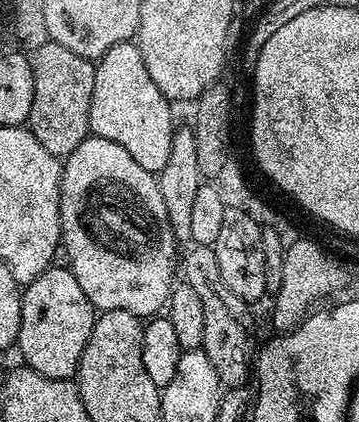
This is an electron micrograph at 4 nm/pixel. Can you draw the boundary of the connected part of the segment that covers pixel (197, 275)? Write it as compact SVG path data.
M190 245L185 259L180 259L179 270L183 280L195 288L199 300L203 300L203 340L201 349L205 351L207 360L219 372L222 387L243 386L250 381L251 371L255 366L255 346L253 350L253 322L249 319L250 303L239 300L227 284L223 284L223 276L219 272L219 264L215 260L212 246Z

